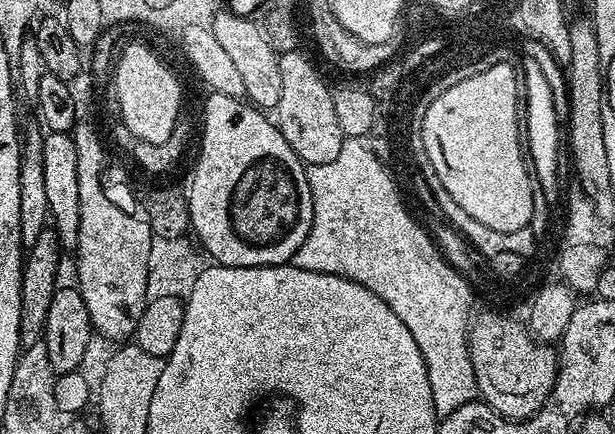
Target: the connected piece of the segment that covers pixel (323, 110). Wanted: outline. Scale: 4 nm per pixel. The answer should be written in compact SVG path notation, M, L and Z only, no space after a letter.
M301 51L282 53L276 60L279 63L279 79L283 82L283 91L279 91L279 103L275 110L277 128L306 166L331 163L331 159L339 156L339 147L343 147L347 139L341 134L335 106L331 104L330 86L325 86L316 67Z

